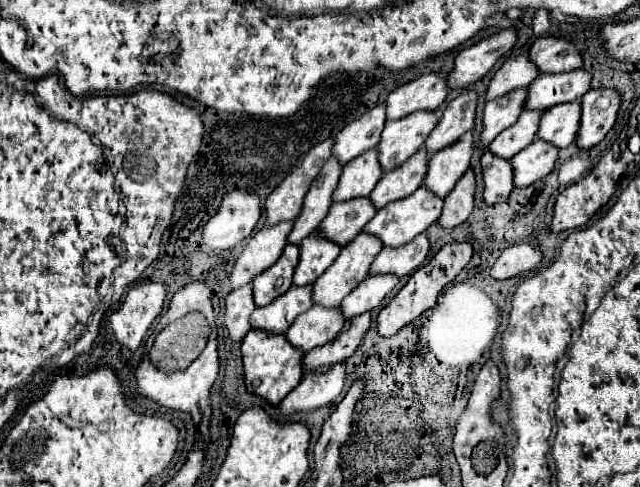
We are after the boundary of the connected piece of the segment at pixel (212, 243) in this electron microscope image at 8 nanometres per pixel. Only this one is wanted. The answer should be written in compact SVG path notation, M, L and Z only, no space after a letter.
M233 191L225 195L217 213L201 231L201 241L213 253L235 249L247 239L261 217L259 197L247 191Z

